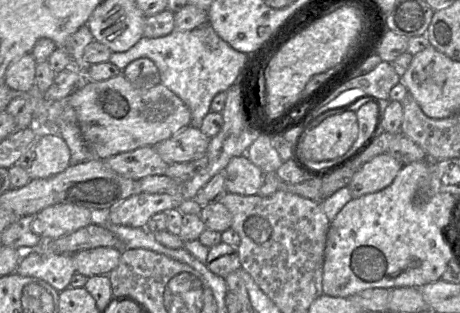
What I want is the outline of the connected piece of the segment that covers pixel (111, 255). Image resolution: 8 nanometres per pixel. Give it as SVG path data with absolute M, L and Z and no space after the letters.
M96 247L73 254L76 273L86 277L108 275L119 263L122 250L111 247Z

